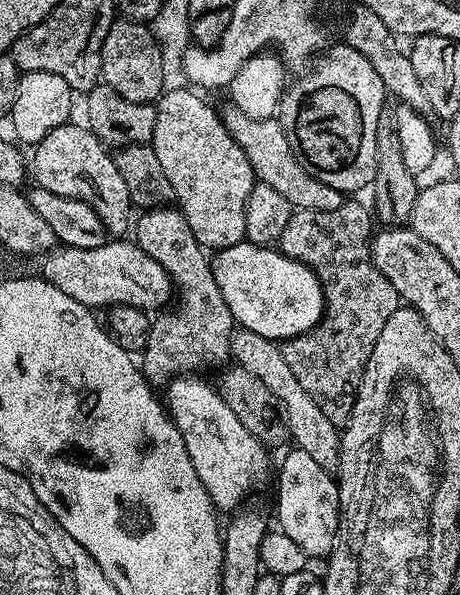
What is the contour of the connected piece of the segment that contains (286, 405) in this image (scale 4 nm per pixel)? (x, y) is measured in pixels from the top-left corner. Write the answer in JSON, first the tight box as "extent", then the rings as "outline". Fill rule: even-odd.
{"extent":[231,328,340,471],"outline":[[[239,328],[231,336],[231,358],[241,368],[249,368],[249,372],[253,372],[253,376],[257,376],[257,380],[261,380],[261,384],[269,388],[281,411],[290,441],[298,449],[313,456],[313,460],[317,460],[321,468],[338,471],[340,427],[334,426],[329,416],[325,416],[325,412],[317,408],[317,400],[313,400],[313,396],[309,396],[309,392],[305,392],[301,384],[297,384],[297,376],[293,376],[289,364],[285,364],[282,349],[270,338],[257,336],[257,332]]]}

